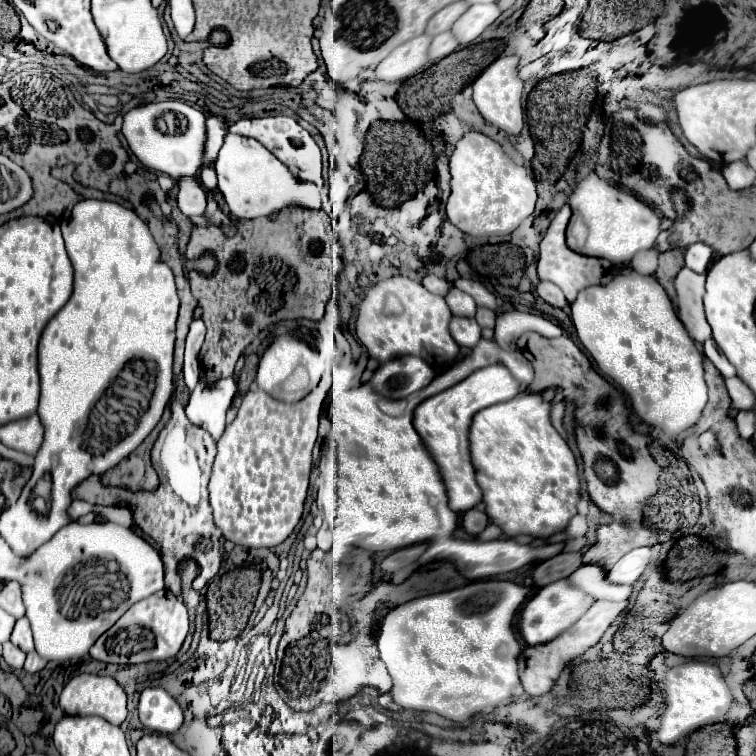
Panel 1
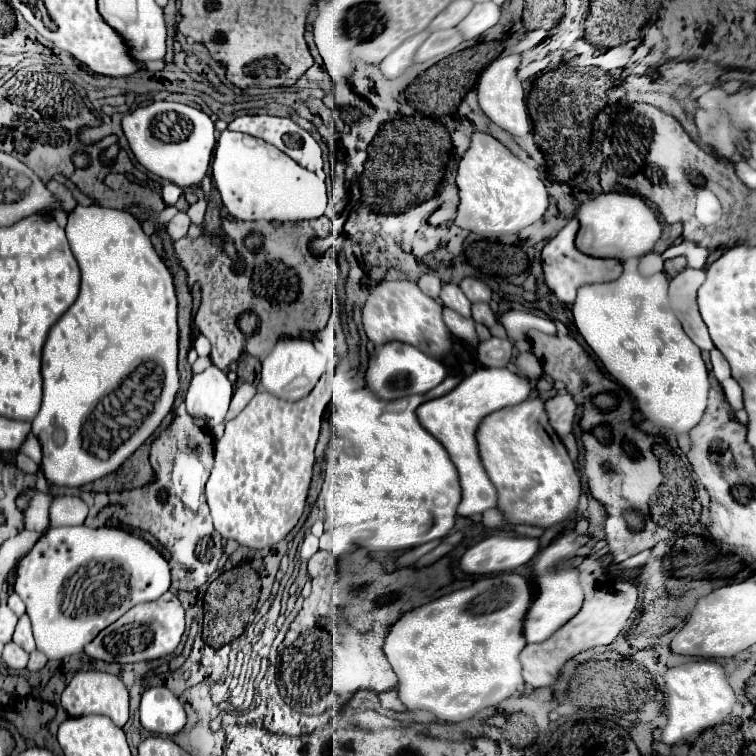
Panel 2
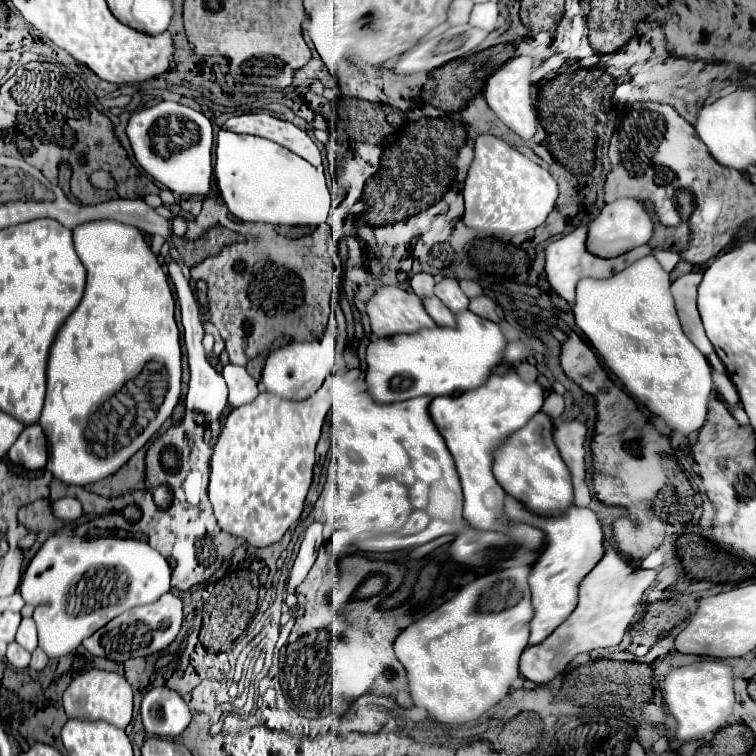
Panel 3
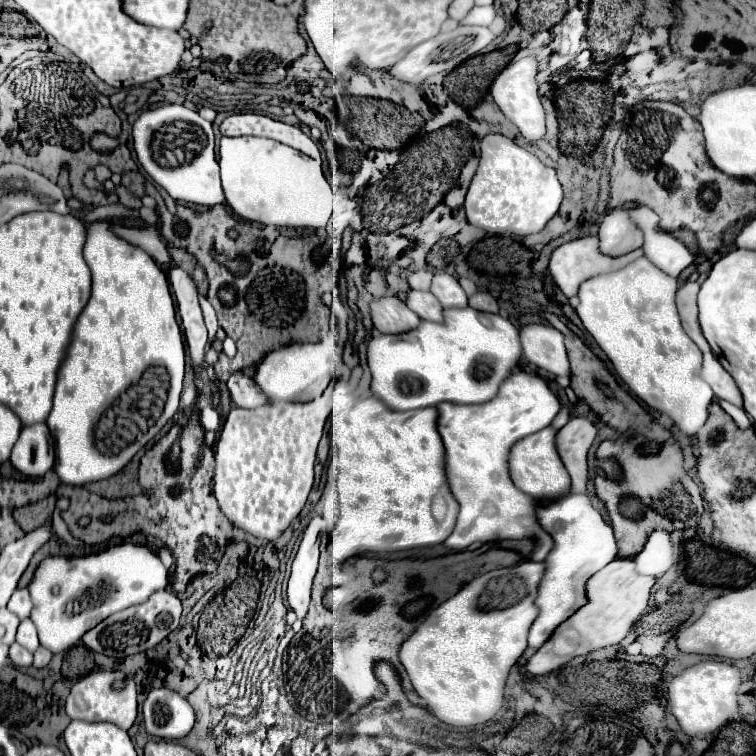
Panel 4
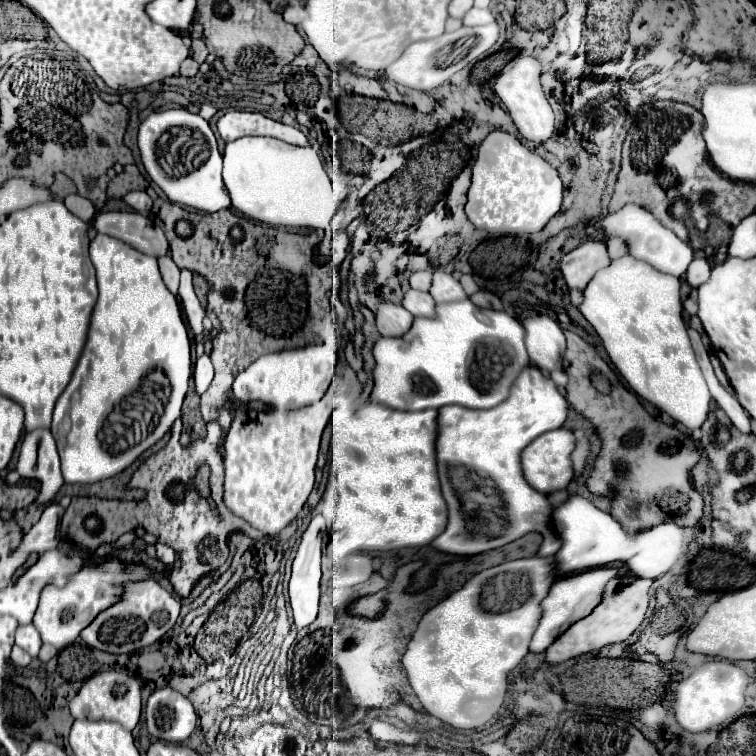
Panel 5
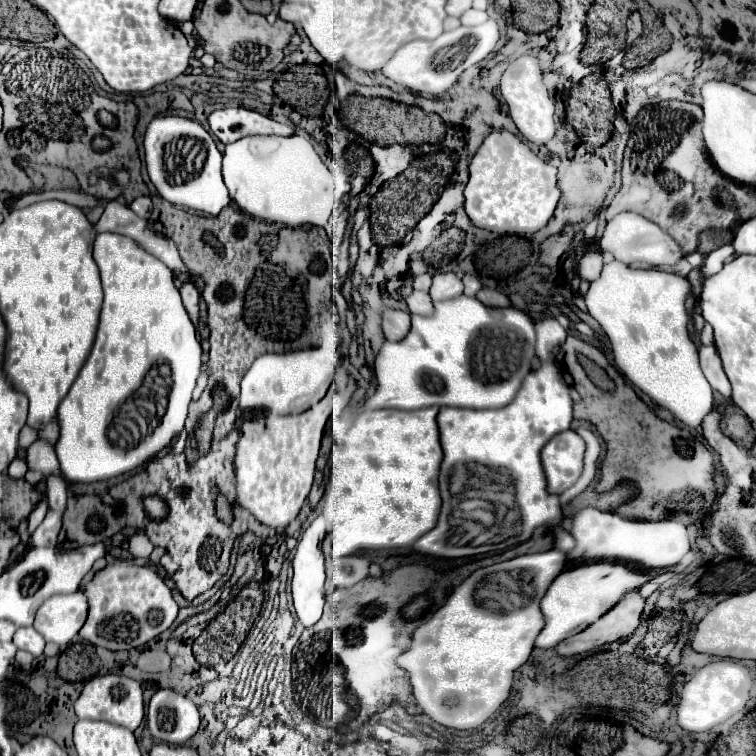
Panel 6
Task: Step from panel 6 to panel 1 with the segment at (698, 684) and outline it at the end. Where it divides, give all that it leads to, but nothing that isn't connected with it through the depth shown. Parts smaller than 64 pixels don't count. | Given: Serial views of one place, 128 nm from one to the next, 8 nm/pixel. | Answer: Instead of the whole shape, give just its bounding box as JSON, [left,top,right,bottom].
[656,660,732,744]

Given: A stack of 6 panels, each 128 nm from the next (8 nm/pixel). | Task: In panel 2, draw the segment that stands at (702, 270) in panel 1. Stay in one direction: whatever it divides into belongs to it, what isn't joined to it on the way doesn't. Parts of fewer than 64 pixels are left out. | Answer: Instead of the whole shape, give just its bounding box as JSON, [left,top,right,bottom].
[664,242,710,268]

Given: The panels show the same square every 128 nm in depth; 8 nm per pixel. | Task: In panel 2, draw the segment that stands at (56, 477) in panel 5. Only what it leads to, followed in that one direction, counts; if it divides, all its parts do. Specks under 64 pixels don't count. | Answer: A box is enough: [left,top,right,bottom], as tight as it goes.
[20,434,40,464]

